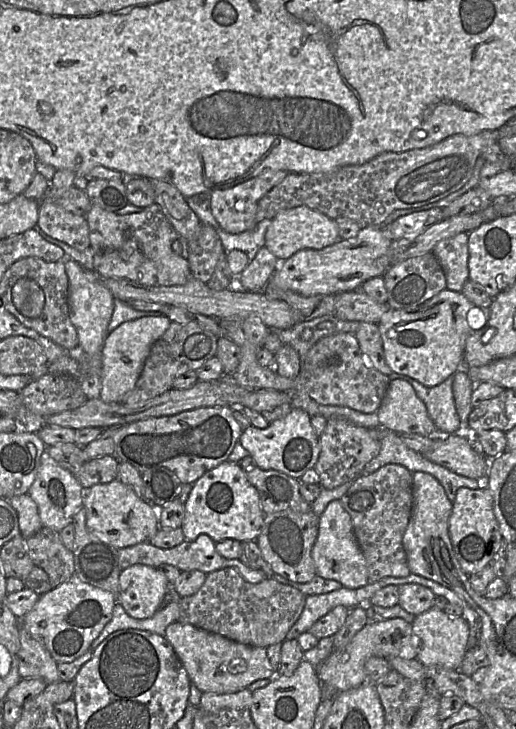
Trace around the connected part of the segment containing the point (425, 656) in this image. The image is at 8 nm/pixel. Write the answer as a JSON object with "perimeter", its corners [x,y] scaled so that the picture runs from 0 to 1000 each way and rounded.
{"perimeter":[[[835,834],[806,844],[797,856],[800,868],[814,877],[808,904],[822,914],[855,912],[868,918],[890,918],[909,877],[909,855],[901,844],[870,845],[860,837]]]}

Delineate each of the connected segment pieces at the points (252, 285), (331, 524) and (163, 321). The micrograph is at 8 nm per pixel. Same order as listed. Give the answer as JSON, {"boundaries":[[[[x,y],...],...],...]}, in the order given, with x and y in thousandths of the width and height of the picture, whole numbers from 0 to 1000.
{"boundaries":[[[[514,337],[504,340],[467,376],[452,383],[452,391],[444,396],[452,399],[504,401],[535,373],[545,358]]],[[[659,686],[638,689],[620,706],[618,730],[605,752],[605,765],[616,790],[651,796],[682,808],[715,798],[709,767],[690,741],[680,708]]],[[[318,433],[275,435],[233,444],[203,464],[198,480],[198,532],[192,546],[205,553],[236,553],[238,543],[254,536],[269,520],[297,472],[322,455],[331,440]]]]}

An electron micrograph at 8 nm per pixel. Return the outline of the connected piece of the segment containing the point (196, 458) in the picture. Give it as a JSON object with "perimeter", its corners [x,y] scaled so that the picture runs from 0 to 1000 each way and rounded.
{"perimeter":[[[388,558],[223,587],[219,626],[229,632],[250,635],[271,649],[318,641],[333,646],[353,664],[374,664],[401,646],[444,631],[469,591],[448,558]]]}

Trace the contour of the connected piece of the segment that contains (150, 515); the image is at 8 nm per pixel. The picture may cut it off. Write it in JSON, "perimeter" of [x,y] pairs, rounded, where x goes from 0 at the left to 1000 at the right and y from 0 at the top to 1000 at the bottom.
{"perimeter":[[[227,657],[165,671],[161,695],[169,724],[225,753],[289,745],[310,727],[308,702],[302,702],[295,691],[271,684],[252,667]]]}

